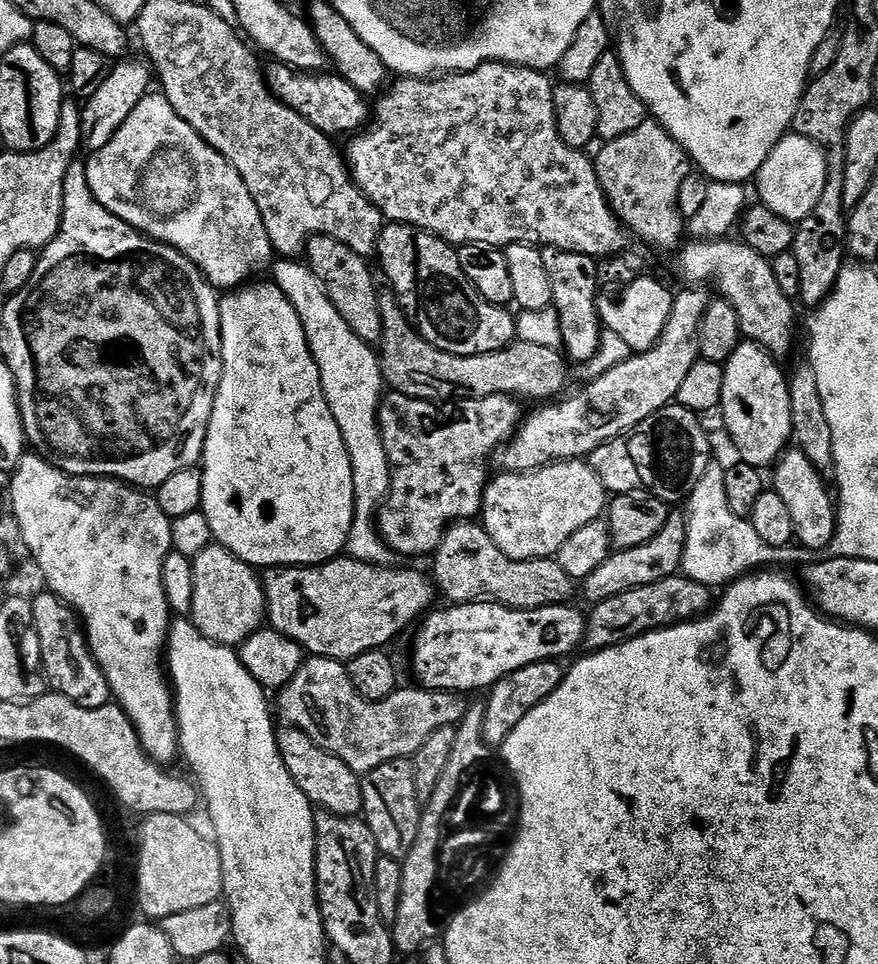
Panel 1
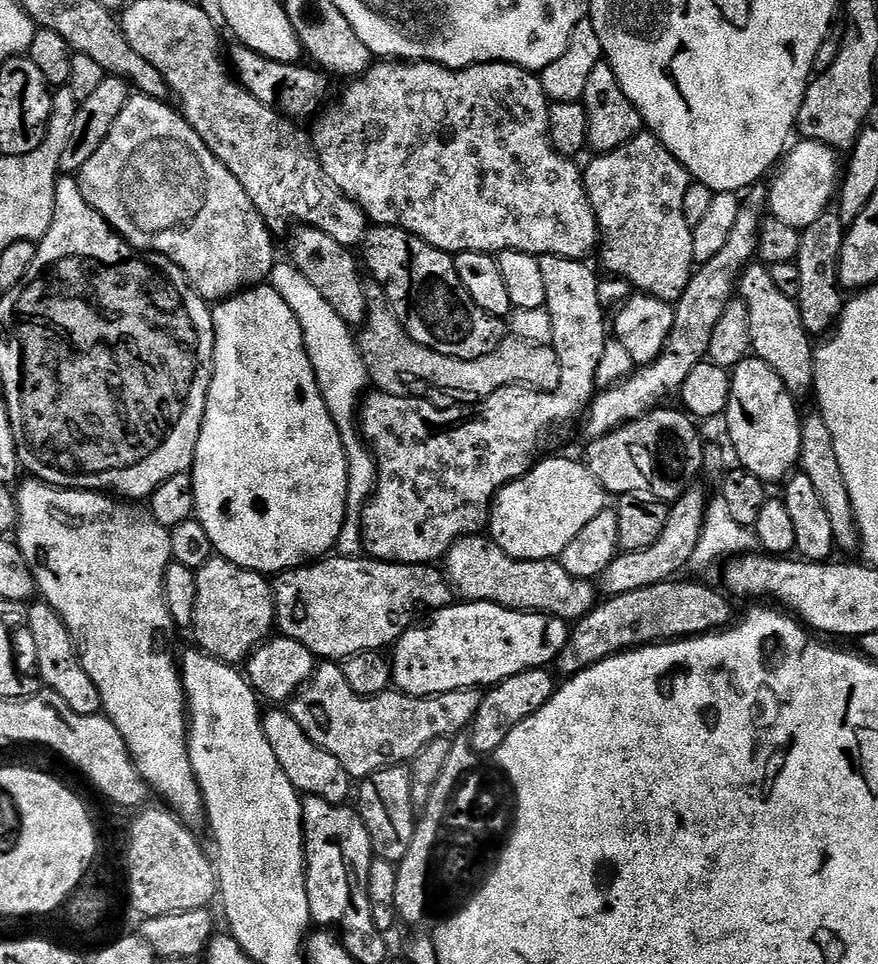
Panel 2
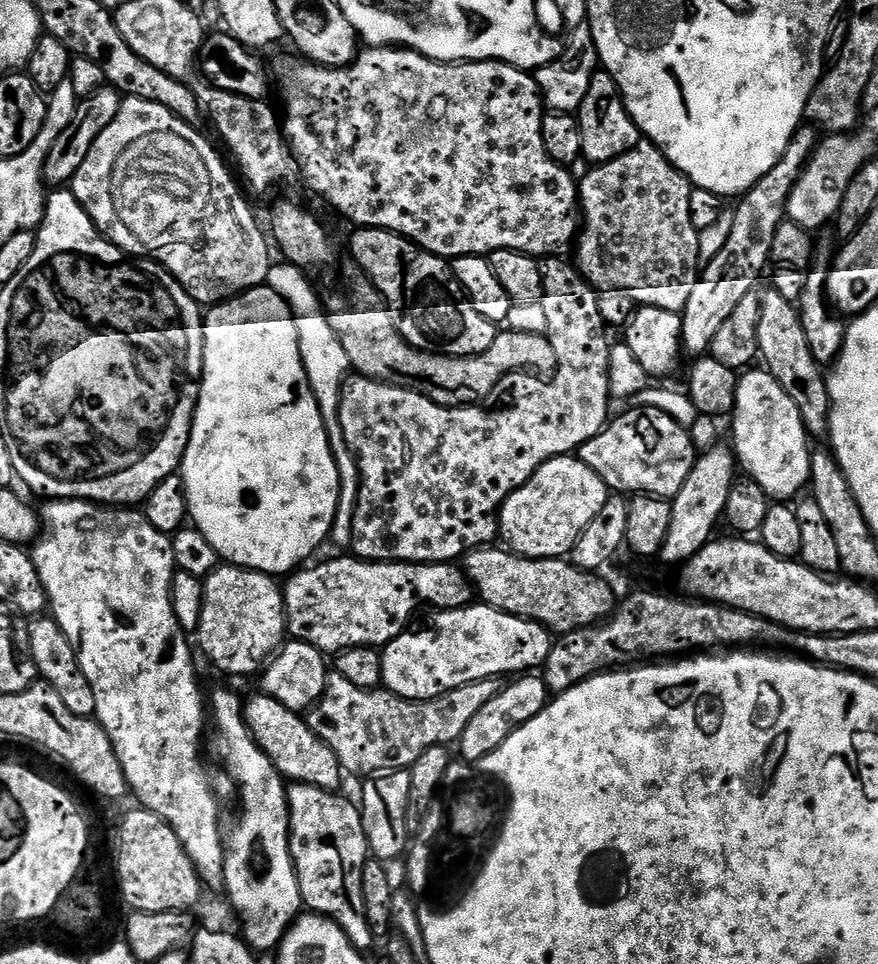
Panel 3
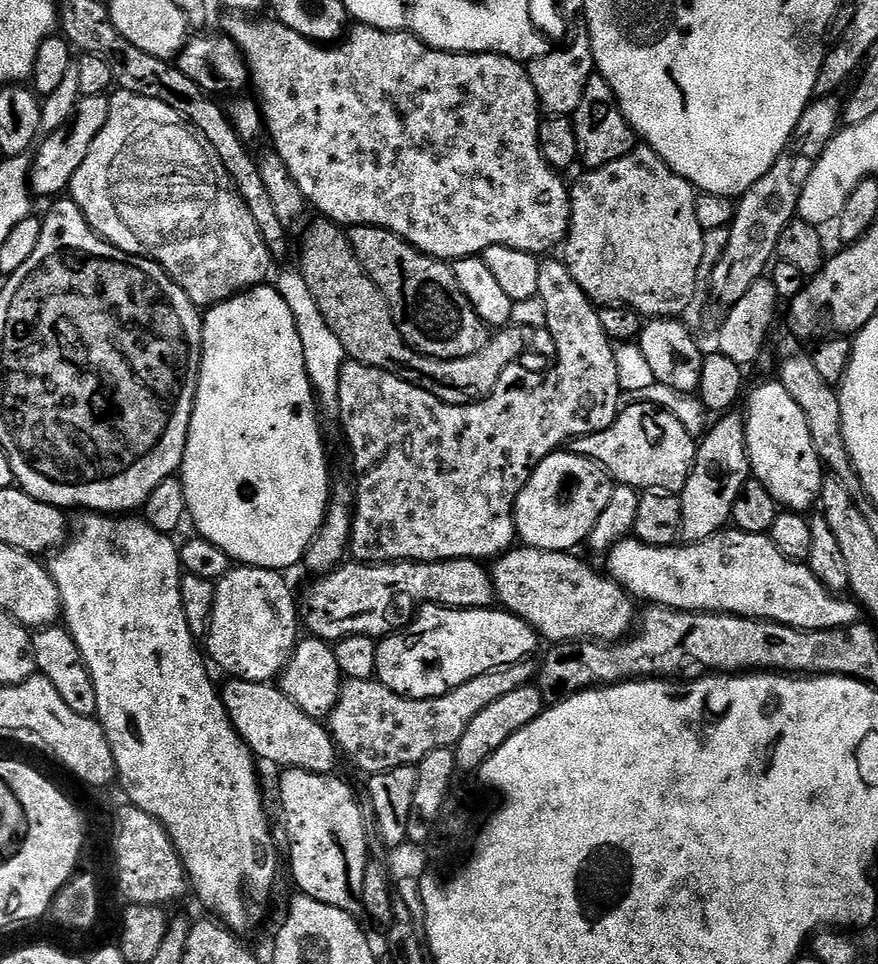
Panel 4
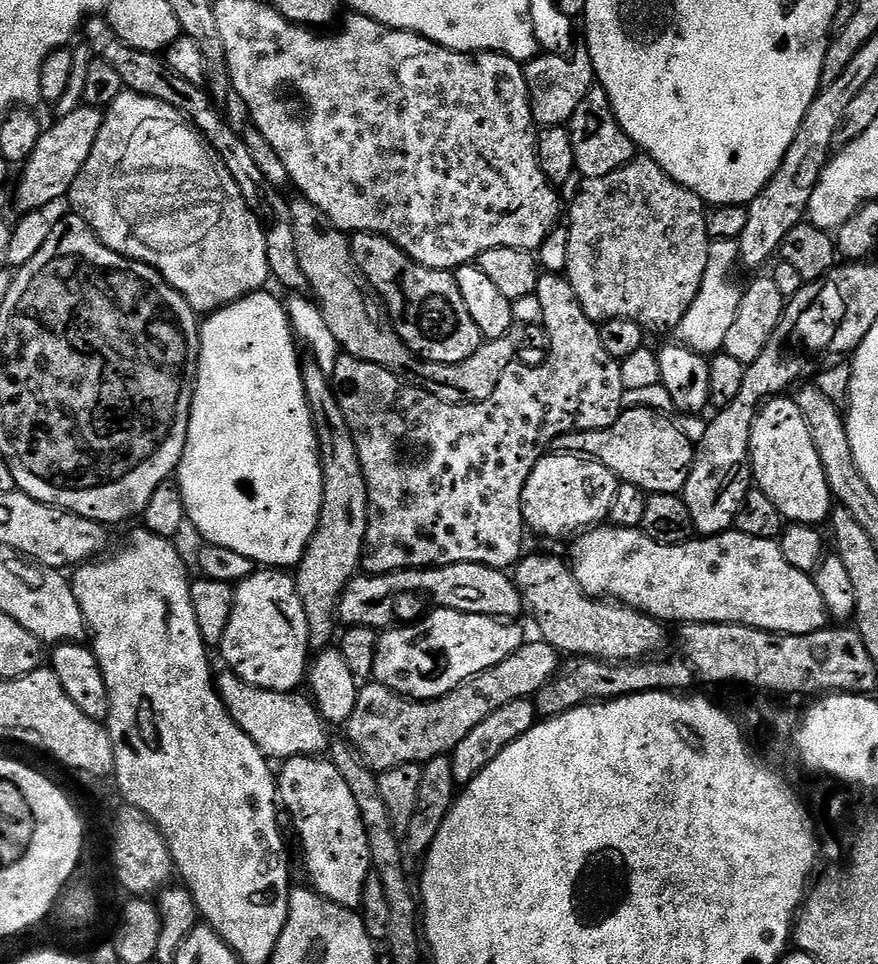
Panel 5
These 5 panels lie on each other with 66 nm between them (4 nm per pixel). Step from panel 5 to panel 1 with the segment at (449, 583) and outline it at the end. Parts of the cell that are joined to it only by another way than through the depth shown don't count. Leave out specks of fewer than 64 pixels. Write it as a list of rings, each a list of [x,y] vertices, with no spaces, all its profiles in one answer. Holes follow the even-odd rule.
[[[351,558],[327,560],[325,564],[311,566],[277,566],[262,580],[267,623],[275,632],[281,632],[286,638],[298,642],[309,657],[321,656],[327,660],[347,662],[358,658],[358,654],[387,649],[387,644],[399,632],[433,607],[432,599],[438,596],[429,577],[427,580],[420,572],[396,567],[381,567]]]

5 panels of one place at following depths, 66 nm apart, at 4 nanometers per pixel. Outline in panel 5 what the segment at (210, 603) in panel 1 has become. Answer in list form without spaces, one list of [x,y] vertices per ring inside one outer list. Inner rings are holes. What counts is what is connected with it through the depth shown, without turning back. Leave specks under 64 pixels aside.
[[[256,570],[235,585],[232,593],[232,609],[226,622],[222,642],[218,646],[220,656],[225,660],[227,671],[233,672],[242,682],[258,686],[262,690],[275,692],[294,692],[305,681],[310,663],[308,647],[308,623],[306,610],[296,592],[296,581],[284,570]]]

